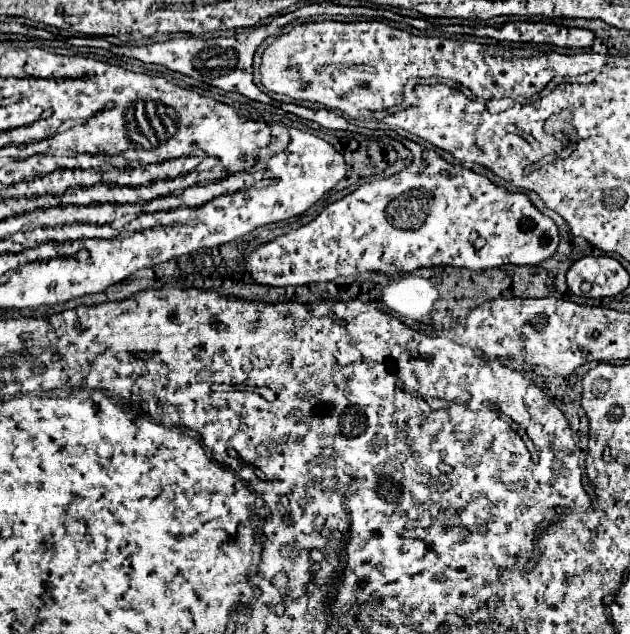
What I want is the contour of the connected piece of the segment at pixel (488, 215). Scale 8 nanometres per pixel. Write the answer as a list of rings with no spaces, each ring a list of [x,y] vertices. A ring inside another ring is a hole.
[[[386,132],[388,136],[400,140],[402,144],[406,144],[406,148],[412,150],[414,154],[414,162],[412,166],[408,166],[406,170],[402,170],[400,174],[396,176],[390,176],[390,178],[384,178],[384,180],[374,180],[374,182],[368,182],[364,186],[360,186],[358,190],[354,190],[352,194],[344,196],[342,200],[330,204],[318,218],[314,218],[310,224],[306,226],[300,226],[298,230],[292,230],[260,248],[256,248],[252,254],[246,256],[246,268],[250,272],[250,276],[254,278],[254,282],[258,284],[268,284],[268,286],[304,286],[304,284],[310,284],[310,282],[330,282],[338,276],[354,276],[354,274],[360,274],[360,272],[378,272],[378,274],[386,274],[386,276],[394,276],[394,274],[406,274],[406,272],[414,272],[418,268],[434,268],[434,266],[454,266],[454,268],[468,268],[468,270],[486,270],[486,268],[496,268],[496,266],[502,266],[502,264],[540,264],[544,262],[546,258],[550,258],[554,254],[554,250],[558,248],[558,228],[556,224],[540,214],[534,204],[528,200],[526,194],[512,194],[508,190],[504,190],[502,186],[496,186],[492,184],[486,176],[482,174],[476,174],[468,168],[462,168],[462,166],[452,166],[448,164],[446,160],[442,160],[436,150],[428,148],[428,146],[422,146],[418,142],[412,142],[412,140],[406,140],[402,138],[400,134],[396,132]],[[476,238],[484,238],[484,246],[480,250],[474,248],[474,242]]]

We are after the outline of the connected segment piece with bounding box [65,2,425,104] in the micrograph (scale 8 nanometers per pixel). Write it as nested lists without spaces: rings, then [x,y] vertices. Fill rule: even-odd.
[[[320,2],[320,4],[308,4],[308,6],[302,6],[293,11],[292,14],[279,15],[274,17],[272,24],[268,26],[260,26],[260,28],[248,28],[240,34],[234,34],[230,38],[210,38],[210,40],[202,40],[202,38],[194,38],[194,36],[188,36],[188,38],[172,38],[172,40],[166,40],[166,42],[156,42],[156,44],[150,44],[150,46],[114,46],[102,37],[95,36],[72,36],[66,38],[65,41],[72,46],[76,47],[94,47],[103,48],[109,50],[113,54],[130,56],[130,58],[136,58],[140,62],[146,64],[160,64],[168,70],[174,70],[174,72],[180,72],[180,74],[186,74],[186,76],[192,76],[204,84],[210,84],[210,86],[216,86],[216,88],[222,88],[222,90],[234,90],[234,92],[240,92],[242,96],[250,98],[250,100],[256,100],[256,102],[264,102],[264,104],[274,104],[272,98],[268,98],[252,80],[252,58],[254,58],[254,52],[256,48],[268,38],[268,36],[274,36],[280,28],[284,28],[286,24],[294,22],[294,20],[307,19],[313,16],[319,15],[344,15],[344,16],[361,16],[373,19],[382,19],[387,21],[396,21],[407,24],[410,27],[416,29],[425,28],[425,20],[423,18],[410,18],[399,17],[399,14],[382,8],[369,8],[365,6],[342,6],[338,4],[332,4],[332,2]]]

